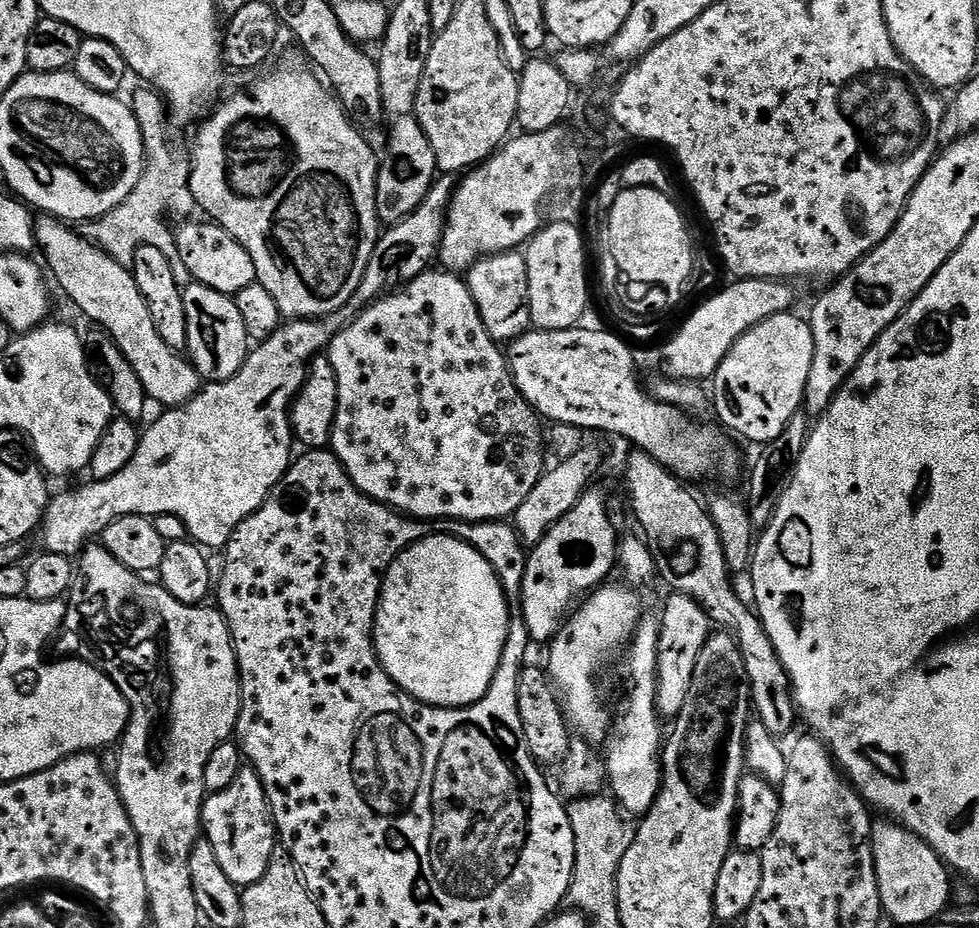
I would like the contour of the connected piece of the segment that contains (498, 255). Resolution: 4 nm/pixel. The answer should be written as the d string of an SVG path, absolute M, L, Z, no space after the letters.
M520 250L496 252L493 256L480 257L466 272L466 283L474 298L474 306L478 306L478 314L482 314L482 326L486 326L486 334L501 346L511 344L532 328L524 258L525 253Z

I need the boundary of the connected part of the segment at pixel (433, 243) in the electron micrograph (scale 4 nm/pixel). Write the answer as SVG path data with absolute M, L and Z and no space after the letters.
M444 174L433 183L432 189L426 194L426 198L418 206L416 210L410 213L404 220L398 221L391 225L377 239L374 250L370 254L370 262L366 266L366 274L362 274L362 282L358 286L358 290L352 296L351 307L356 310L363 310L368 307L374 300L380 299L389 290L395 290L403 285L411 282L414 278L418 278L429 267L431 260L435 261L440 249L440 240L444 236L445 213L448 211L448 203L452 201L452 193L454 191L454 180L451 175Z

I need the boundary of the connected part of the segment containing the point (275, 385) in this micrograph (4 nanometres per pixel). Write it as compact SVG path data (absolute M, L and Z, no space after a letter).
M346 307L339 308L338 311L333 312L332 315L319 320L288 320L287 322L281 323L280 329L276 331L269 340L259 341L259 343L249 351L248 357L244 360L244 365L238 370L238 374L234 374L234 378L205 383L192 400L188 400L185 404L179 404L177 408L169 408L161 411L161 416L158 417L148 429L146 427L143 429L140 441L138 442L138 450L134 450L134 458L130 462L130 466L126 466L126 470L118 470L118 474L114 474L114 478L92 480L88 482L85 488L76 488L73 492L62 493L61 496L53 495L51 499L49 499L48 509L44 511L42 521L42 533L44 532L43 551L62 554L69 558L76 558L84 551L89 542L103 537L106 526L110 526L110 522L114 522L123 516L147 516L153 518L162 514L174 514L174 518L182 518L189 537L205 549L227 549L236 527L246 518L250 518L250 514L257 512L260 507L268 501L268 495L271 494L272 488L288 473L288 465L291 464L294 459L294 451L292 452L294 437L292 434L292 418L290 415L292 403L296 401L296 395L300 393L300 388L304 385L304 379L308 376L308 369L312 361L327 349L328 345L332 342L332 337L352 321L353 315L353 309Z

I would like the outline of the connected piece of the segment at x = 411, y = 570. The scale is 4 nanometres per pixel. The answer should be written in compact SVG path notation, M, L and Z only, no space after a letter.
M432 532L411 544L408 548L404 548L392 560L392 564L385 572L383 586L380 589L379 606L376 608L375 626L373 628L373 647L384 672L409 696L435 708L466 708L474 702L480 701L487 694L490 682L497 672L497 666L501 662L502 650L505 648L508 636L509 604L504 587L485 556L480 551L474 550L468 543L444 533Z

